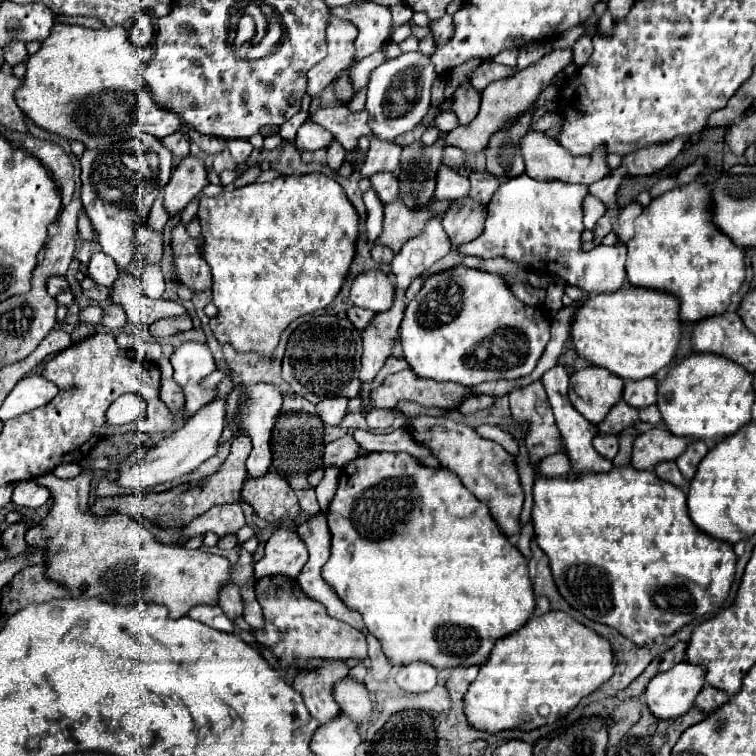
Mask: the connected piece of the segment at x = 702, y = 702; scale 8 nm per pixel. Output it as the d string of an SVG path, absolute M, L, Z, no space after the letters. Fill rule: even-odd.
M704 686L702 692L696 698L696 706L702 712L706 712L706 714L712 712L712 710L716 710L724 702L728 702L728 694L722 692L722 690L718 690L718 688L714 688L714 686Z

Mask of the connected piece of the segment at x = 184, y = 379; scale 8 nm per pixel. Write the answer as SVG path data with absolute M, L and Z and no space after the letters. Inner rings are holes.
M184 342L170 356L174 368L174 380L186 394L186 416L192 416L198 408L214 398L212 390L202 390L200 380L216 370L216 362L206 344Z

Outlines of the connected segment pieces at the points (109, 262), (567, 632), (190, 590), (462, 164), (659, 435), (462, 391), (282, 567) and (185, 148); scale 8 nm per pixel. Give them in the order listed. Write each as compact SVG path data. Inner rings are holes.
M96 252L88 262L88 276L102 286L112 286L118 278L118 264L104 252Z
M552 610L542 616L532 616L524 628L496 642L492 656L480 668L478 678L470 684L464 696L464 712L474 728L486 730L490 734L496 734L500 730L510 730L510 728L518 728L518 730L539 728L544 724L556 722L558 718L574 710L574 706L584 696L588 696L590 692L600 688L608 678L612 678L614 668L616 664L614 664L612 644L604 636L576 622L570 614L562 610Z
M82 468L80 474L72 480L60 480L54 474L52 476L40 476L40 486L50 488L54 496L54 506L50 508L48 516L42 520L40 526L32 526L26 532L26 542L30 546L40 546L48 550L48 576L52 580L64 584L72 596L96 596L114 604L132 604L132 602L154 602L162 604L170 610L172 618L180 618L188 614L192 606L198 604L218 604L220 590L232 580L230 574L230 562L222 556L208 554L204 550L186 550L176 544L162 544L158 542L142 524L138 524L134 518L126 514L108 514L108 516L96 516L90 512L88 498L90 498L90 484L94 478L92 468Z
M446 146L442 150L442 164L450 166L450 168L456 168L456 170L464 170L466 168L466 154L464 154L464 150Z
M668 428L648 430L634 440L632 466L652 470L660 460L676 460L688 448L688 444L688 438L676 436Z
M410 368L388 376L380 388L372 392L374 408L394 408L400 400L410 400L422 406L436 406L442 410L456 408L472 390L452 382L436 382L418 378Z
M274 530L266 542L264 558L254 564L257 579L266 576L288 576L296 578L308 560L306 546L294 530Z
M174 132L174 134L166 136L166 138L164 138L164 144L168 144L168 148L172 150L172 154L174 154L176 158L184 158L184 156L190 154L190 140L188 140L188 136L182 134L182 132Z

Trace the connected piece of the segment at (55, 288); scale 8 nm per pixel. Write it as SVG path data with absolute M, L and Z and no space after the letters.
M50 276L48 278L48 294L50 296L58 296L60 292L70 290L70 282L66 276Z

